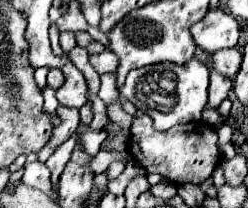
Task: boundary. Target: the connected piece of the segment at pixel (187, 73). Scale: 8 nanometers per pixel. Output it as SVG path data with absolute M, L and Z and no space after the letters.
M198 58L190 60L190 64L158 64L146 66L130 72L126 82L118 88L118 94L130 100L142 114L148 114L154 120L154 128L168 130L176 124L198 122L202 118L202 110L206 106L208 96L208 76L210 70Z

